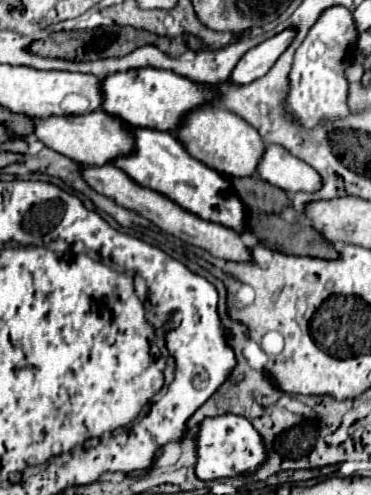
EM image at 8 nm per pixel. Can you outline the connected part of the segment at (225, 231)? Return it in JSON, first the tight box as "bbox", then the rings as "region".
{"bbox":[81,165,251,261],"region":[[[83,165],[81,167],[81,177],[83,181],[97,193],[113,199],[117,205],[125,207],[125,209],[131,209],[131,211],[137,211],[139,215],[143,215],[145,219],[149,219],[151,223],[155,223],[161,231],[165,233],[171,233],[179,239],[183,239],[185,243],[191,243],[195,247],[201,247],[205,251],[209,251],[211,255],[215,257],[221,257],[221,259],[227,259],[227,261],[247,261],[251,259],[249,255],[249,249],[243,245],[239,233],[235,229],[229,229],[225,225],[219,225],[219,223],[211,223],[211,221],[205,221],[205,219],[199,219],[197,215],[181,209],[177,203],[173,203],[171,199],[167,199],[165,195],[153,191],[153,189],[147,189],[147,187],[141,187],[137,185],[133,179],[129,179],[123,171],[119,171],[117,167],[113,165]]]}

